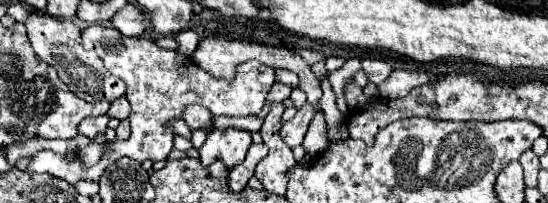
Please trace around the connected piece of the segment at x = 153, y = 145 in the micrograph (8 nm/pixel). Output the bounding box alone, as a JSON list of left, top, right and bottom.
[27,25,275,183]

